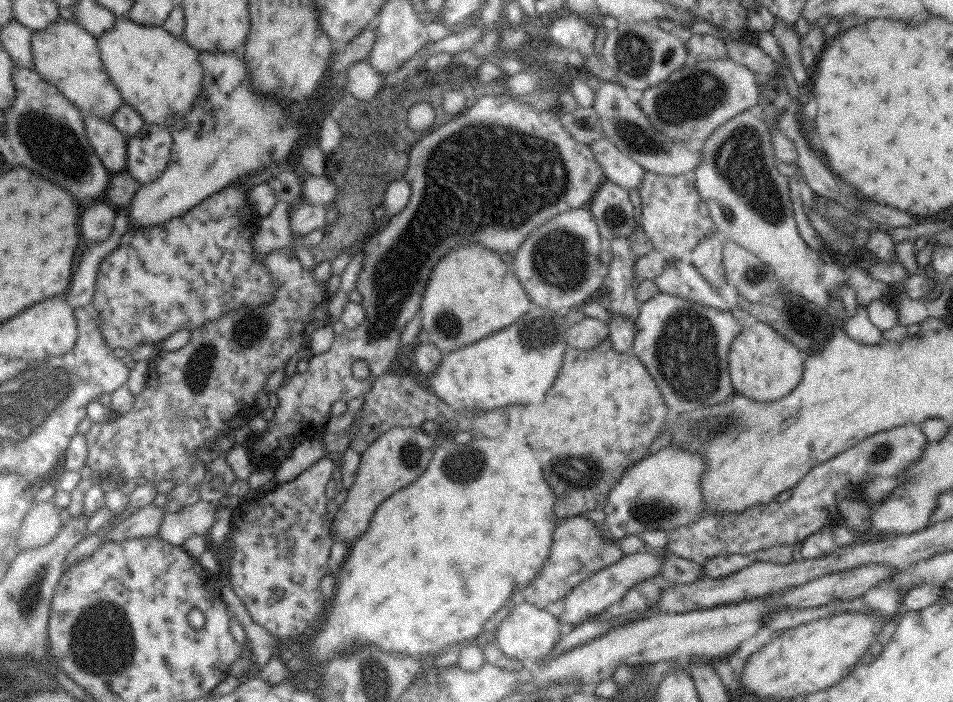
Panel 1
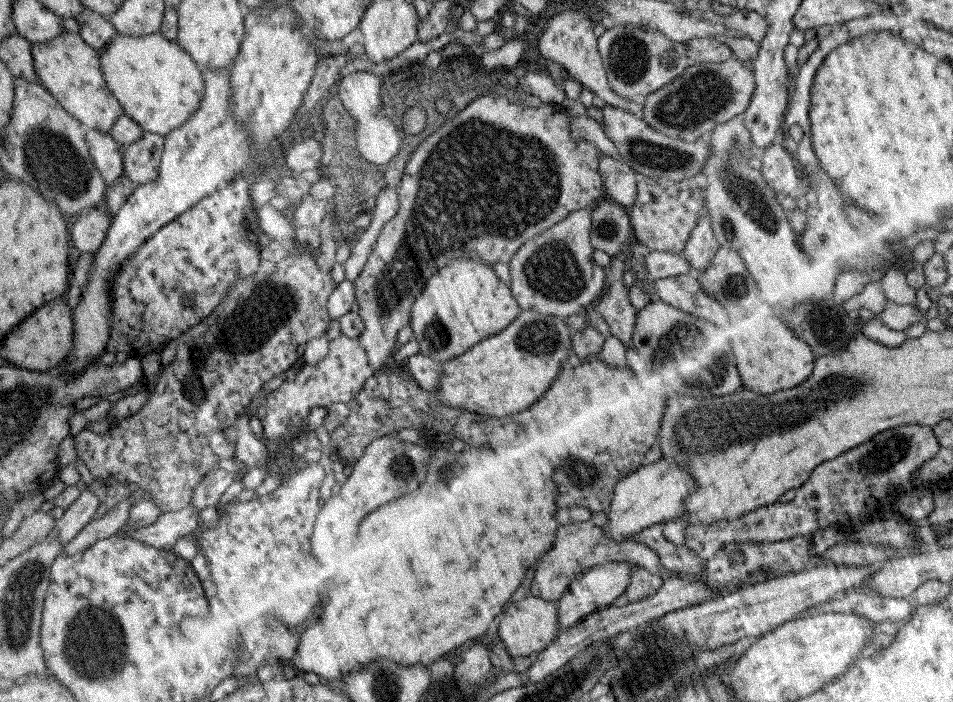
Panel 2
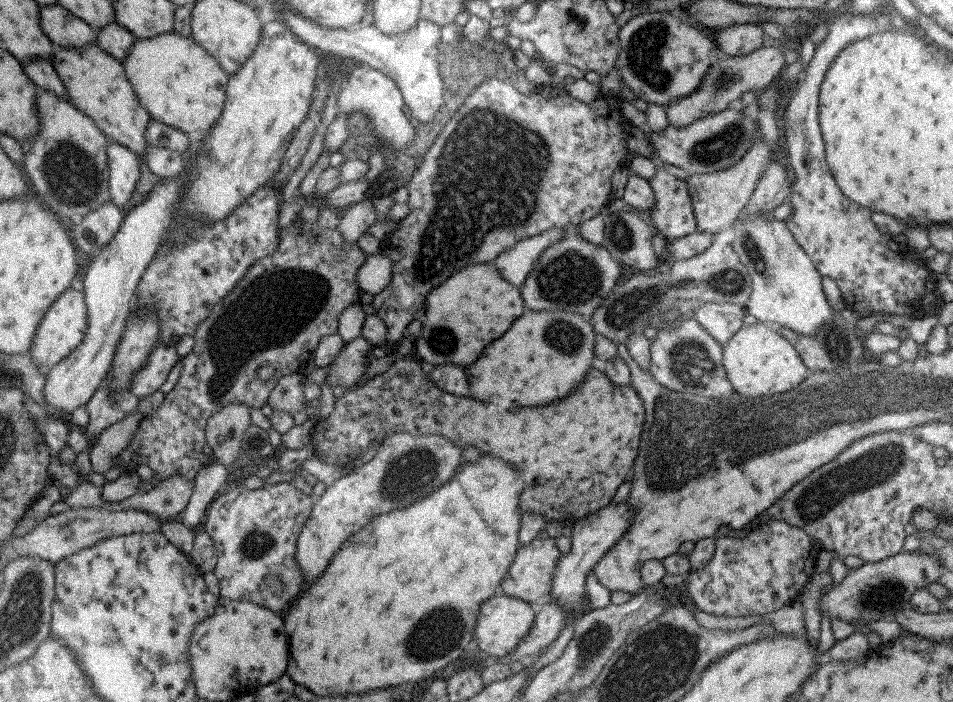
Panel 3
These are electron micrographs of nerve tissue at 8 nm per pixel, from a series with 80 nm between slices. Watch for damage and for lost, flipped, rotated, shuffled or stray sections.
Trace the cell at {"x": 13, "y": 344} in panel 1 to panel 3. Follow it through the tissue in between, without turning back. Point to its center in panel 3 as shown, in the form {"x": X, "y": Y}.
{"x": 64, "y": 331}

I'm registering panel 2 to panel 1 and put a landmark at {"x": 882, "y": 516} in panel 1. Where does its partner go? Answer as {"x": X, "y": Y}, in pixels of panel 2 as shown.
{"x": 890, "y": 511}

